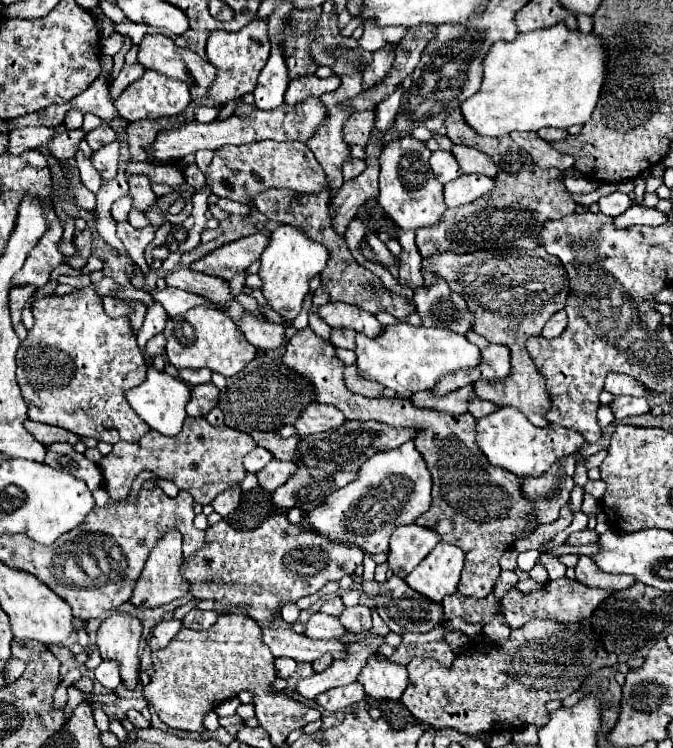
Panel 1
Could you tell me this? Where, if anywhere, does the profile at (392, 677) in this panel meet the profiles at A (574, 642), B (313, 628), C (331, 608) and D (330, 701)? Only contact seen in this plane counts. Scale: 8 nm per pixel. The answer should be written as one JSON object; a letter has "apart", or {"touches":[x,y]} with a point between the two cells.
{"A":{"touches":[406,685]},"B":"apart","C":"apart","D":{"touches":[362,686]}}

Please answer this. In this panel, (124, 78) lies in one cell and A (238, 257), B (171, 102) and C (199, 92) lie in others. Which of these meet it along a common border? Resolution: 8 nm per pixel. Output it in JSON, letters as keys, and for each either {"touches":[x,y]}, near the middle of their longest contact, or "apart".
{"A":"apart","B":{"touches":[130,84]},"C":{"touches":[142,64]}}

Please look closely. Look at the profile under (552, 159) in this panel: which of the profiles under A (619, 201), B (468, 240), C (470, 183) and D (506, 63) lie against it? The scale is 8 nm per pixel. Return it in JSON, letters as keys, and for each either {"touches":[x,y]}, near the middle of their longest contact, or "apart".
{"A":"apart","B":{"touches":[531,158]},"C":"apart","D":{"touches":[523,131]}}

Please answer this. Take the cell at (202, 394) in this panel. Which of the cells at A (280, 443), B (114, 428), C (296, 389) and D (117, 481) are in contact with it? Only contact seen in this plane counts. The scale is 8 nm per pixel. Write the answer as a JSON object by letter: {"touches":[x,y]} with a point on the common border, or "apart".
{"A":"apart","B":"apart","C":{"touches":[218,397]},"D":{"touches":[197,416]}}

